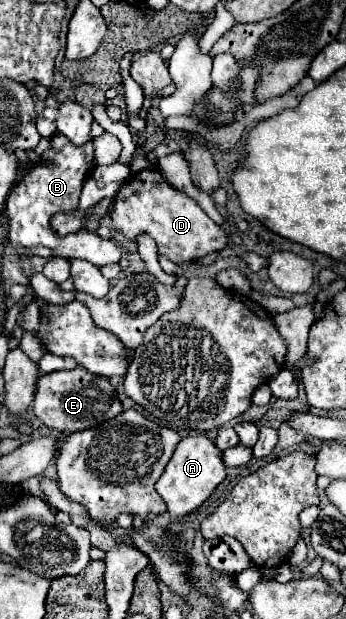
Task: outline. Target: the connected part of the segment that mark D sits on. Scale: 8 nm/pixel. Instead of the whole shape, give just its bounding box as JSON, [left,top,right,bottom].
[109,167,227,265]

